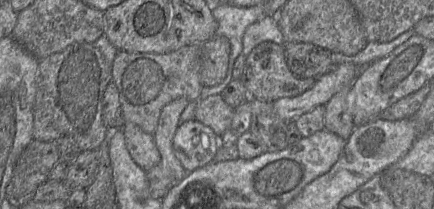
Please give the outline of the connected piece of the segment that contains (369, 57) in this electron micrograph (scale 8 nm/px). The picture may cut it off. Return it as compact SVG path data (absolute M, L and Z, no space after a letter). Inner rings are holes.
M411 29L402 33L390 42L369 42L362 51L353 56L347 56L342 53L332 52L333 60L337 65L341 63L353 63L358 67L365 67L379 59L388 56L397 47L401 46L415 35L417 35L416 32Z

